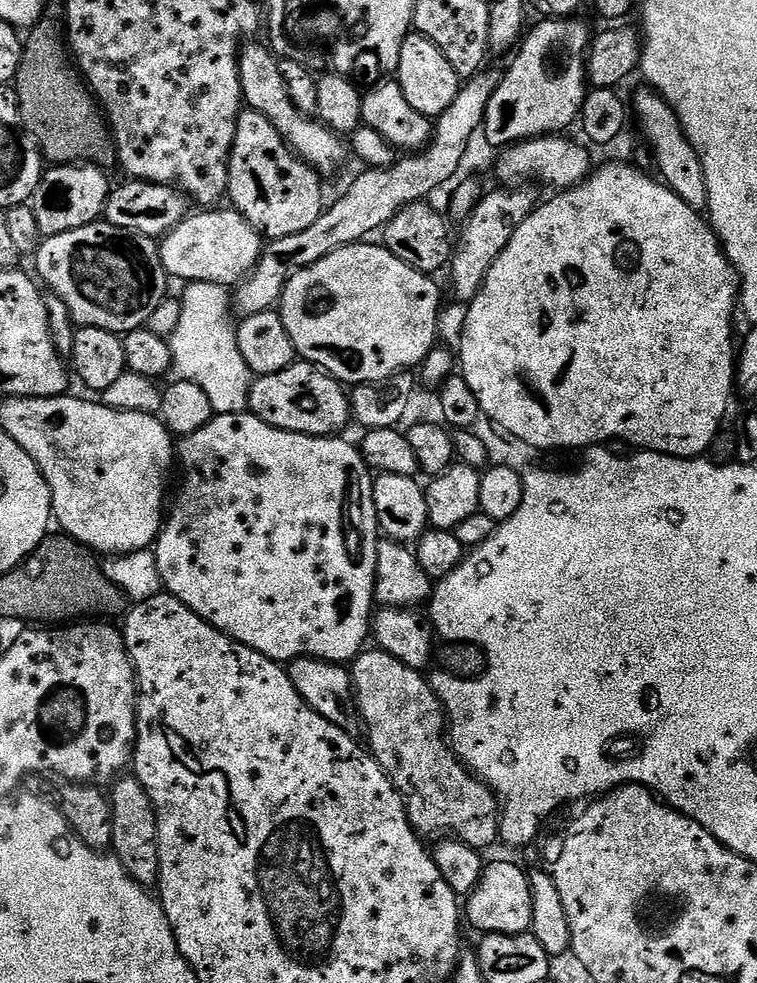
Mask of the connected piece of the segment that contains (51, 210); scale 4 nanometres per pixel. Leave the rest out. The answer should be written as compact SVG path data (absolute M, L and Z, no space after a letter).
M61 164L49 169L41 175L30 201L41 237L57 236L87 224L95 224L104 216L110 191L109 173L105 169L92 164Z

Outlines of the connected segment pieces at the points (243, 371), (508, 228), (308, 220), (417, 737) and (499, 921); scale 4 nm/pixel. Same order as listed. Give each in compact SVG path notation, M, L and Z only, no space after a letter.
M189 281L183 288L185 289L178 298L181 317L178 318L174 334L168 338L171 346L171 373L177 380L192 382L201 387L206 393L206 398L210 400L213 413L224 415L243 412L248 407L248 392L254 376L246 366L246 360L238 348L235 323L231 316L232 298L229 289L225 285L216 283L192 281Z
M522 186L526 188L513 187L511 190L500 190L504 192L492 192L481 195L479 202L474 206L474 210L468 215L467 220L459 225L460 236L455 237L452 246L452 258L448 261L446 275L452 279L452 292L461 300L464 306L472 303L480 287L484 285L486 274L490 274L490 266L494 266L494 262L498 258L498 254L502 254L502 250L506 250L506 246L510 242L510 238L514 238L514 230L518 230L518 226L522 226L522 222L526 222L528 215L537 208L538 199L536 200L536 192L532 186Z
M251 110L241 111L236 123L234 146L228 158L228 190L227 199L231 207L246 218L246 222L259 232L261 237L268 240L286 238L290 234L298 234L298 230L307 230L324 212L324 188L322 177L312 165L304 163L295 152L289 148L288 143L278 134L278 130L260 112Z
M379 650L368 651L361 651L350 664L356 710L360 713L363 731L368 731L367 747L385 774L391 778L392 785L399 790L412 827L420 834L451 834L477 850L485 850L492 843L497 843L500 835L498 813L502 805L496 799L496 793L472 775L452 751L446 739L446 713L431 683L427 679L423 680L420 677L423 675L417 669L398 662L398 658Z
M508 860L485 863L484 873L475 890L466 897L466 920L480 934L523 936L531 929L534 902L528 881L528 872Z

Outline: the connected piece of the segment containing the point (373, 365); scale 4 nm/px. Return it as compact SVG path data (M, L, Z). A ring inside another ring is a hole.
M361 242L359 244L351 244L350 246L342 246L338 250L326 254L326 258L322 258L302 270L298 270L288 280L278 305L280 317L286 326L286 334L290 334L290 338L296 347L297 357L301 361L315 364L317 368L324 369L329 376L336 377L337 380L348 386L380 384L382 381L391 378L396 372L415 369L424 363L424 359L438 344L436 327L440 324L440 288L432 281L435 279L427 272L414 270L414 266L406 266L406 262L402 262L402 258L394 258L394 254L390 254L390 250L385 248L383 243L372 243Z

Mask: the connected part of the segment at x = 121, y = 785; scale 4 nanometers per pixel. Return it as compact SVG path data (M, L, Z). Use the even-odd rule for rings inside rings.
M120 778L111 785L110 803L112 805L111 851L122 862L130 879L143 886L155 885L160 878L160 859L156 841L156 808L140 785L139 780Z

